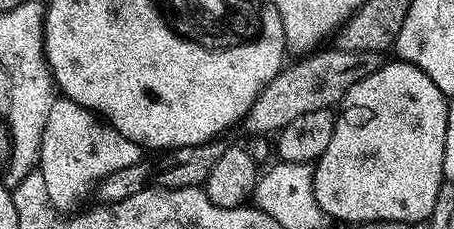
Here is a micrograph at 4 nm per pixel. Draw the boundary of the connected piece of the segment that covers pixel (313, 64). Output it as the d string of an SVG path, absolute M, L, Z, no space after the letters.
M318 50L316 53L306 54L298 63L290 62L280 73L266 85L255 97L249 112L243 120L246 127L253 135L269 135L281 131L295 117L303 117L303 113L312 111L328 111L340 104L344 95L349 92L351 85L363 81L371 73L375 73L381 66L383 59L376 51L367 53L351 53L350 51Z

